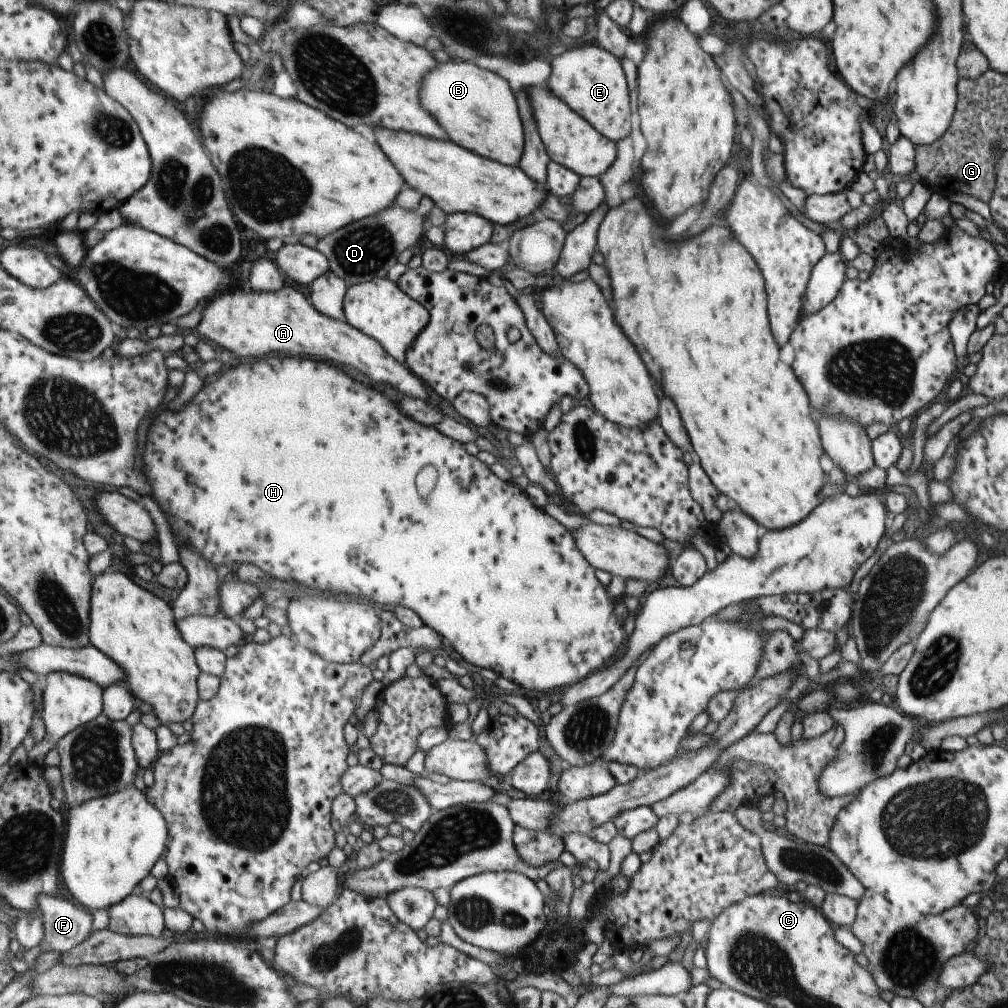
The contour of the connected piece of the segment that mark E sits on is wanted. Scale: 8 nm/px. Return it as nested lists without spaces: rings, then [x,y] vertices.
[[[590,43],[567,48],[567,52],[557,55],[551,60],[551,76],[545,82],[547,90],[555,94],[565,106],[569,106],[575,114],[578,114],[585,122],[588,122],[595,130],[599,131],[607,140],[617,142],[623,136],[629,135],[629,97],[621,64],[613,58],[613,54],[607,54],[604,48]]]

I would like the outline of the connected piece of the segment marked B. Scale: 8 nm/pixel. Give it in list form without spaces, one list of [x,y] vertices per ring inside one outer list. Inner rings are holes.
[[[461,59],[449,60],[449,62],[438,63],[435,68],[427,70],[423,74],[421,86],[419,86],[419,106],[431,114],[431,118],[445,130],[449,141],[465,150],[478,154],[483,158],[499,162],[499,164],[514,167],[521,152],[523,152],[524,138],[522,121],[518,115],[518,106],[515,102],[514,92],[510,89],[504,78],[485,68]]]

